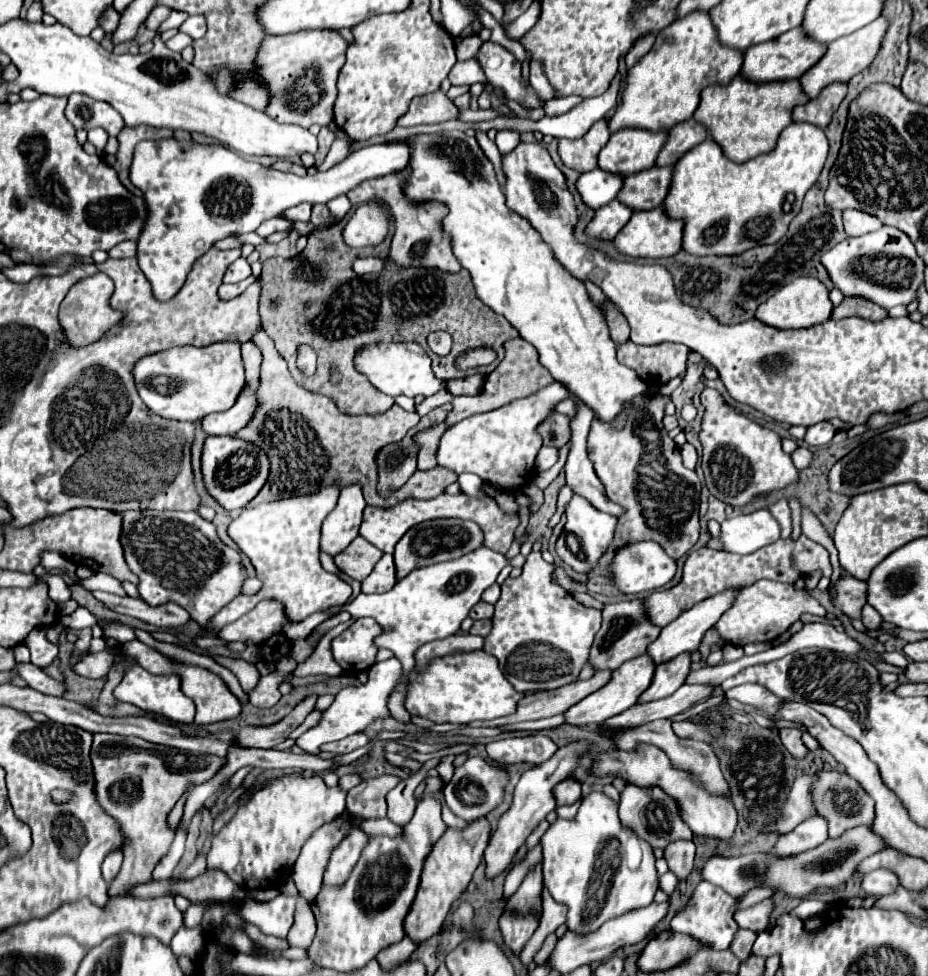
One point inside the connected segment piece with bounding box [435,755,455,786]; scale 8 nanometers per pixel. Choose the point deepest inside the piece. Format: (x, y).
(446, 769)

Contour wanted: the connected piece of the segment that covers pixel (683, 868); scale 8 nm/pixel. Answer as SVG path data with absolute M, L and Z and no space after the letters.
M674 841L664 849L664 859L668 861L670 871L680 879L686 879L694 869L694 853L696 847L692 841Z

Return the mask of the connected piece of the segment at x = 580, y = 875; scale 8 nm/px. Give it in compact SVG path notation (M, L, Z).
M592 791L582 799L578 815L570 821L556 819L548 827L548 831L540 839L544 861L544 885L552 893L552 897L560 903L568 905L568 929L578 933L596 931L604 921L618 917L630 909L646 907L654 901L654 893L658 891L658 871L656 871L656 857L644 839L640 839L632 829L624 827L618 817L618 803L612 801L608 795L600 791Z

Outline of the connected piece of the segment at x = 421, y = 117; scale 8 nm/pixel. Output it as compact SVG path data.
M444 79L438 91L414 97L410 101L408 111L396 121L396 125L414 127L414 125L434 125L434 123L444 123L444 121L456 121L460 115L460 109L446 95L448 89L450 89L450 81Z

